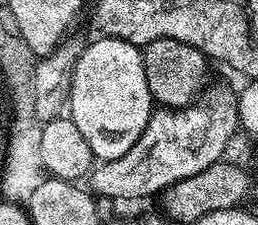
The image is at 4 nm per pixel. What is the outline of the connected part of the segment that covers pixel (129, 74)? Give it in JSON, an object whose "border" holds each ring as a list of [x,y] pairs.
{"border":[[[97,37],[78,57],[73,71],[67,106],[68,118],[79,125],[98,160],[118,159],[139,141],[155,110],[153,95],[147,89],[143,51],[122,39]]]}

